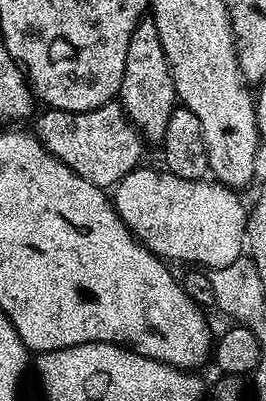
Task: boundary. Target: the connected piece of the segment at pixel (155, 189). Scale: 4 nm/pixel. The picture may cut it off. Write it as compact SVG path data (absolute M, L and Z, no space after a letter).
M141 165L114 188L116 212L132 236L157 258L173 264L215 269L241 258L246 247L246 207L240 204L239 194L207 178L183 179L159 170Z

